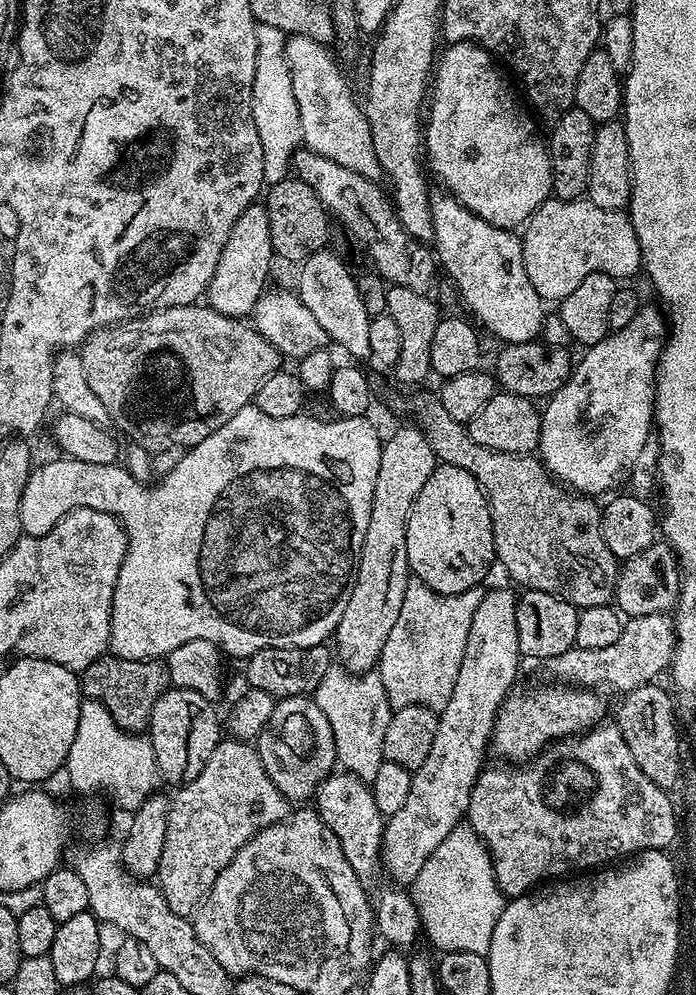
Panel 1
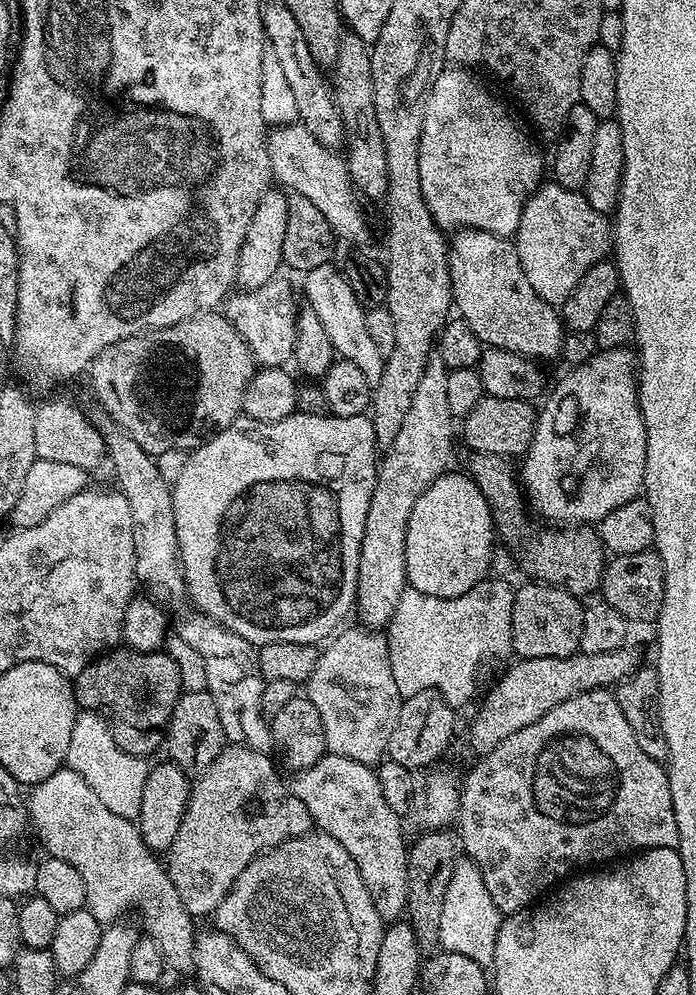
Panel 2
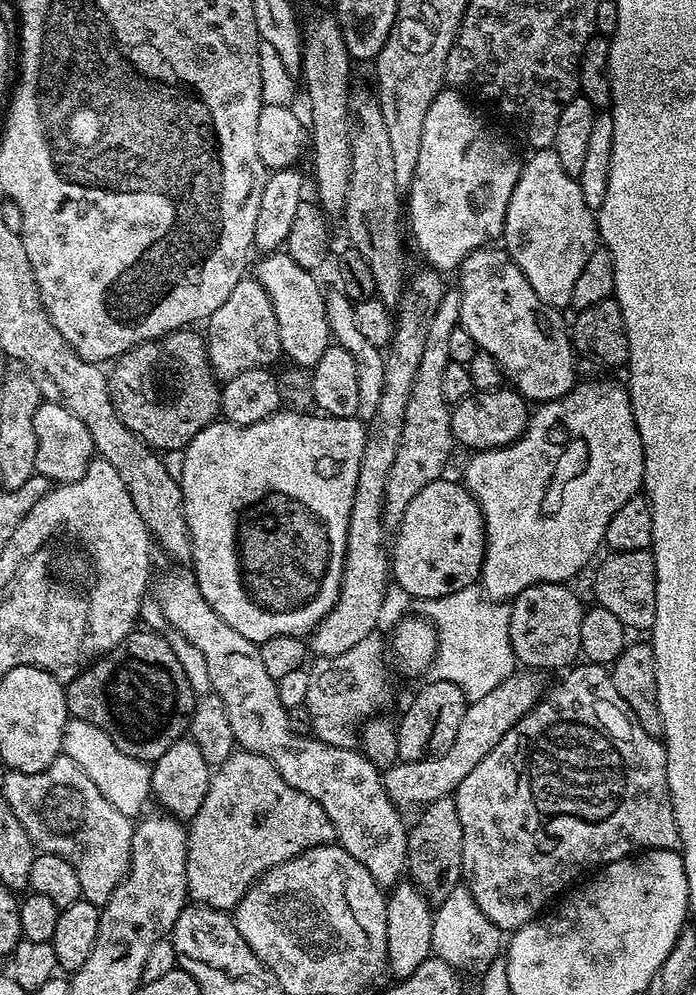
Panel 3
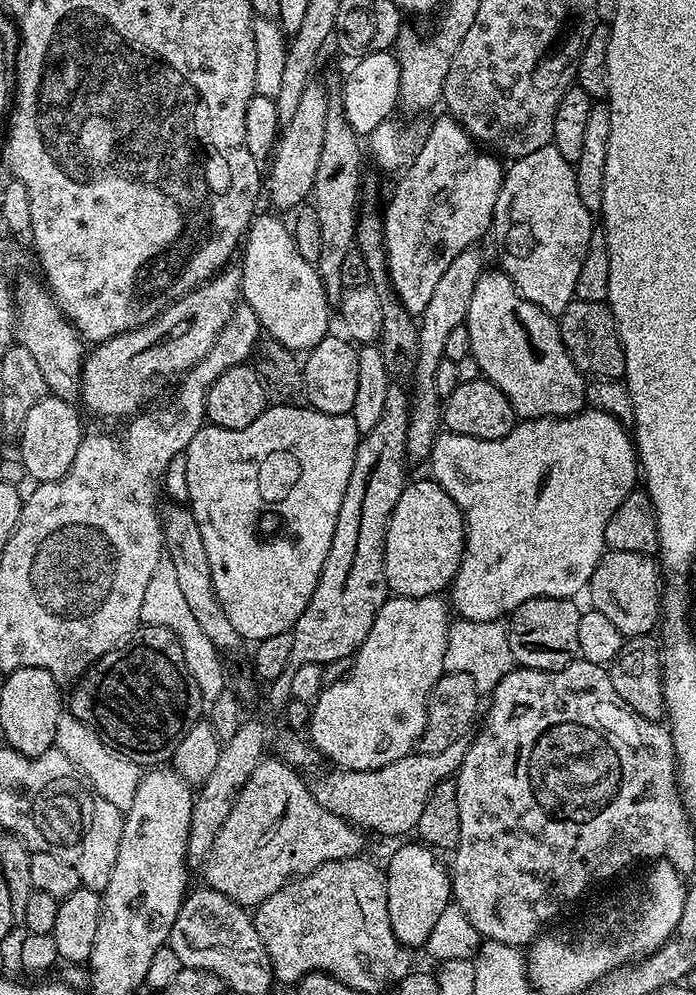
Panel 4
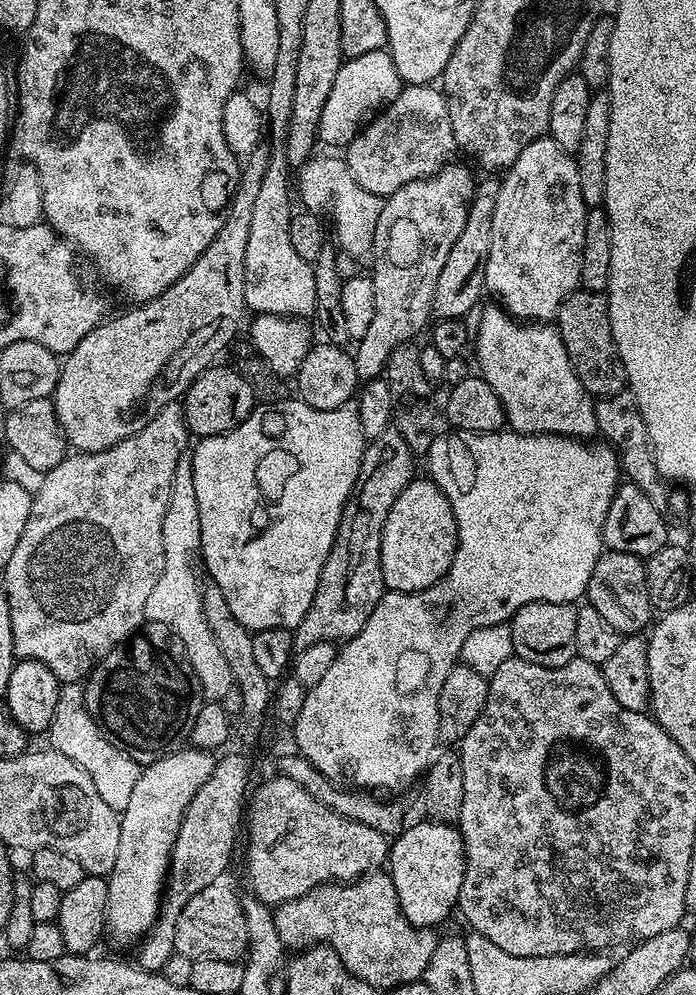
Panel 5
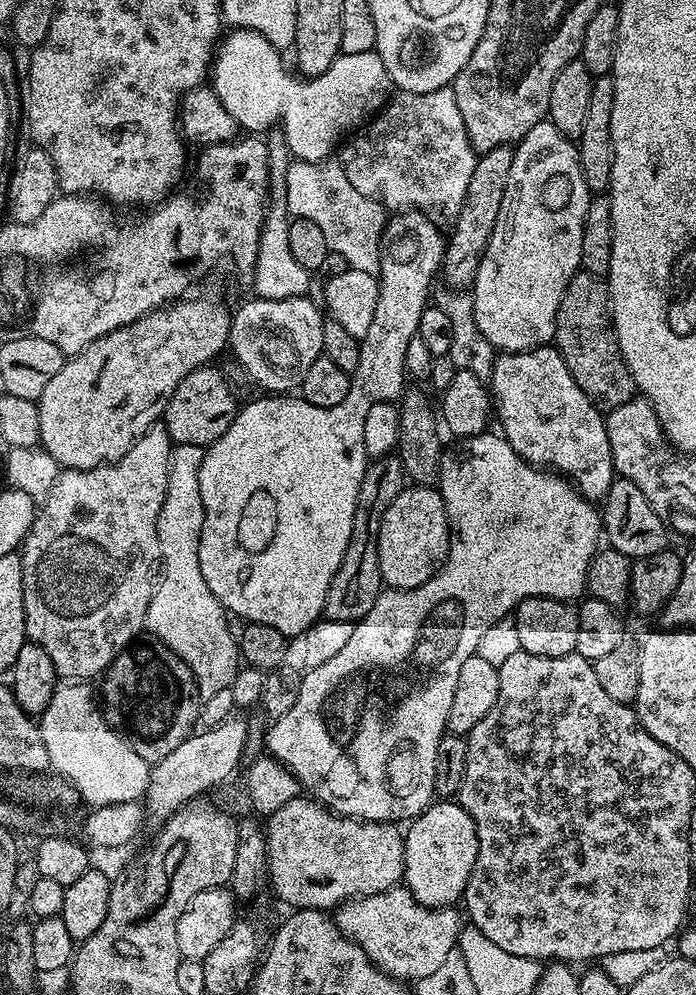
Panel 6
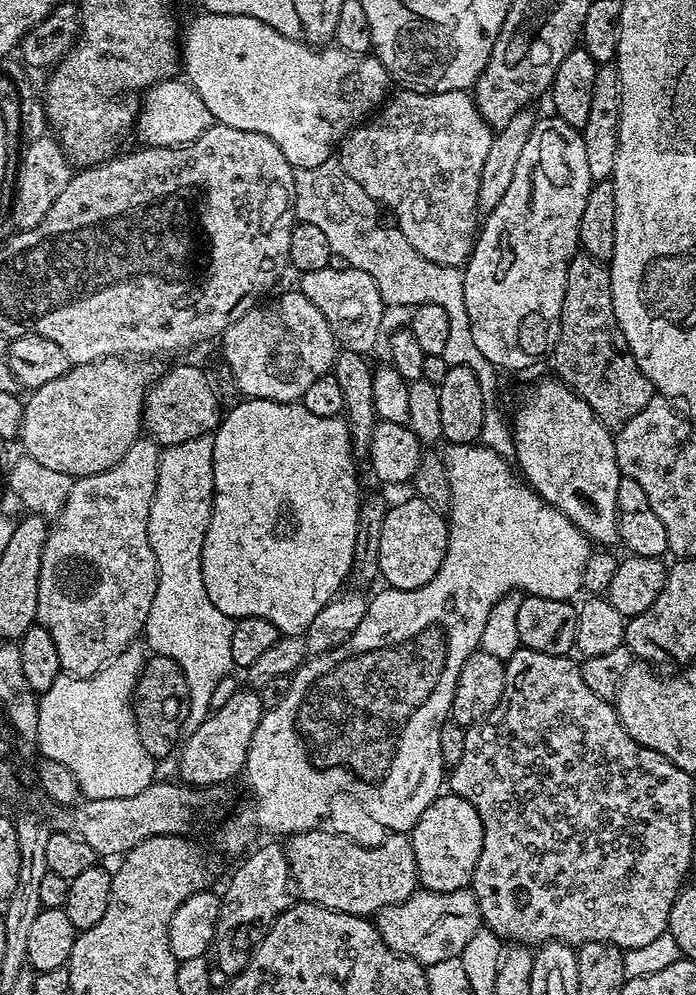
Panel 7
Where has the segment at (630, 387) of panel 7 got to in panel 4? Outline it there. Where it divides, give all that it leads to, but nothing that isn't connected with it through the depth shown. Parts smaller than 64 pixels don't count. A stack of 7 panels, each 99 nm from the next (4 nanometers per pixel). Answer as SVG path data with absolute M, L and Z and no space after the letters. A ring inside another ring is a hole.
M573 299L558 317L562 342L570 354L576 369L588 378L620 380L626 370L624 347L616 329L612 307L602 300L586 302Z

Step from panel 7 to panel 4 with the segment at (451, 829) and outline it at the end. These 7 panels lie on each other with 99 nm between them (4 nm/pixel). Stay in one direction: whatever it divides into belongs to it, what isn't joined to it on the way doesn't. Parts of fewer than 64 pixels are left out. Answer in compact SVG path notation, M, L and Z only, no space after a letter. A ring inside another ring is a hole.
M423 842L404 844L388 860L386 867L386 910L390 914L390 930L410 950L423 949L430 938L430 930L438 922L442 910L452 900L452 878L447 863L439 860L437 849Z

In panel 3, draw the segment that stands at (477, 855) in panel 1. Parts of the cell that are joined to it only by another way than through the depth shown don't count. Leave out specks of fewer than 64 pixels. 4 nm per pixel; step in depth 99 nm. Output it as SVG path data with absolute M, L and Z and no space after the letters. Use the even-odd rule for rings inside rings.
M457 886L446 902L439 904L432 917L432 956L442 959L461 974L483 974L491 964L497 963L501 952L500 928L494 926L494 922L490 922L482 910L478 910L478 902L474 902L467 887Z

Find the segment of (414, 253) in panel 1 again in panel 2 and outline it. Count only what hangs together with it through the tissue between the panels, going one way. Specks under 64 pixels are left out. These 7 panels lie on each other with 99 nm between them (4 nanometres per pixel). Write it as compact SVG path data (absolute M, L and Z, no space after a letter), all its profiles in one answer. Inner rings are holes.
M299 122L273 127L266 139L273 181L289 193L310 198L310 202L314 202L314 206L318 206L319 212L326 217L326 222L330 222L333 233L339 239L341 236L352 244L366 243L368 220L364 217L365 205L352 185L347 159L339 151L318 142L318 138L314 138L314 134L310 134L310 130Z

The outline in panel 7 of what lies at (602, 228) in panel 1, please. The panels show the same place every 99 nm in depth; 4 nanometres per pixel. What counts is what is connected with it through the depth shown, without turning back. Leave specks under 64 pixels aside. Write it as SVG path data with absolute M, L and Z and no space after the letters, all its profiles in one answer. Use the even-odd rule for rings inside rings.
M554 114L541 115L537 119L534 130L530 130L530 138L526 141L526 147L518 158L518 166L514 166L514 178L510 182L506 195L502 202L494 206L494 210L483 217L482 227L472 245L472 254L463 265L464 297L466 298L466 314L470 318L470 334L474 338L478 350L482 350L485 358L498 370L504 368L532 368L540 359L547 357L552 347L558 342L560 333L560 315L562 314L562 298L566 294L566 270L570 270L570 262L578 255L580 248L580 223L582 222L582 209L586 207L586 198L590 194L594 183L590 170L586 163L586 142L581 129L574 126L566 126L562 118Z

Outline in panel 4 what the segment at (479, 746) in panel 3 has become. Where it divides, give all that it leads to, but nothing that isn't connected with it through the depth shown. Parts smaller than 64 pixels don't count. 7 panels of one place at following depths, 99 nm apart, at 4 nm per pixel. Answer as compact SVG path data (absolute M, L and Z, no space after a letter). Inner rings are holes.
M459 740L441 752L413 751L412 755L398 758L398 762L390 762L390 766L378 770L351 772L349 768L336 766L331 769L333 772L313 771L306 783L310 794L330 814L341 816L362 830L369 828L384 836L404 836L418 826L418 818L422 818L422 810L426 810L426 800L434 794L434 788L459 772L467 752L468 744Z

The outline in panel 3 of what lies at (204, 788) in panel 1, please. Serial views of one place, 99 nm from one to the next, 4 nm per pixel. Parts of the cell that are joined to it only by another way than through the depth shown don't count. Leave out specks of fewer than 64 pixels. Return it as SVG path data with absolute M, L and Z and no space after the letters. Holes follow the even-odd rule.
M233 751L228 759L221 762L213 771L212 781L206 790L206 798L202 798L202 806L198 806L198 814L187 821L188 849L186 850L186 886L188 900L204 904L208 908L217 908L231 913L238 902L250 890L250 886L274 866L310 850L314 846L330 844L336 840L336 831L326 818L326 810L314 802L302 790L294 790L274 770L274 766L266 758L253 752Z

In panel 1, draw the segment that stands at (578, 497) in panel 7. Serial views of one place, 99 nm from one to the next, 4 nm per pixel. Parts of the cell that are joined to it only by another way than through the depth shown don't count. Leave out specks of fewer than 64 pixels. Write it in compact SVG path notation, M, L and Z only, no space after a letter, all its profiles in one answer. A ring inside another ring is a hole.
M443 195L431 197L432 240L439 267L448 271L465 306L473 312L471 315L485 333L497 336L504 344L525 344L537 339L544 330L546 304L538 290L534 290L530 278L526 278L521 237L515 231L478 218L459 204L455 196Z

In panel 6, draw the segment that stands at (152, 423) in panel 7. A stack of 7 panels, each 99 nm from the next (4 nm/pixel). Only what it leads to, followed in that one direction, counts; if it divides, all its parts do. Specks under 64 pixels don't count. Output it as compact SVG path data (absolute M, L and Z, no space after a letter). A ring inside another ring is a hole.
M216 366L196 368L182 382L178 382L178 390L170 394L170 402L164 408L162 423L170 434L173 445L199 444L207 446L214 443L234 422L238 411L236 396L230 385L224 381L222 373Z

